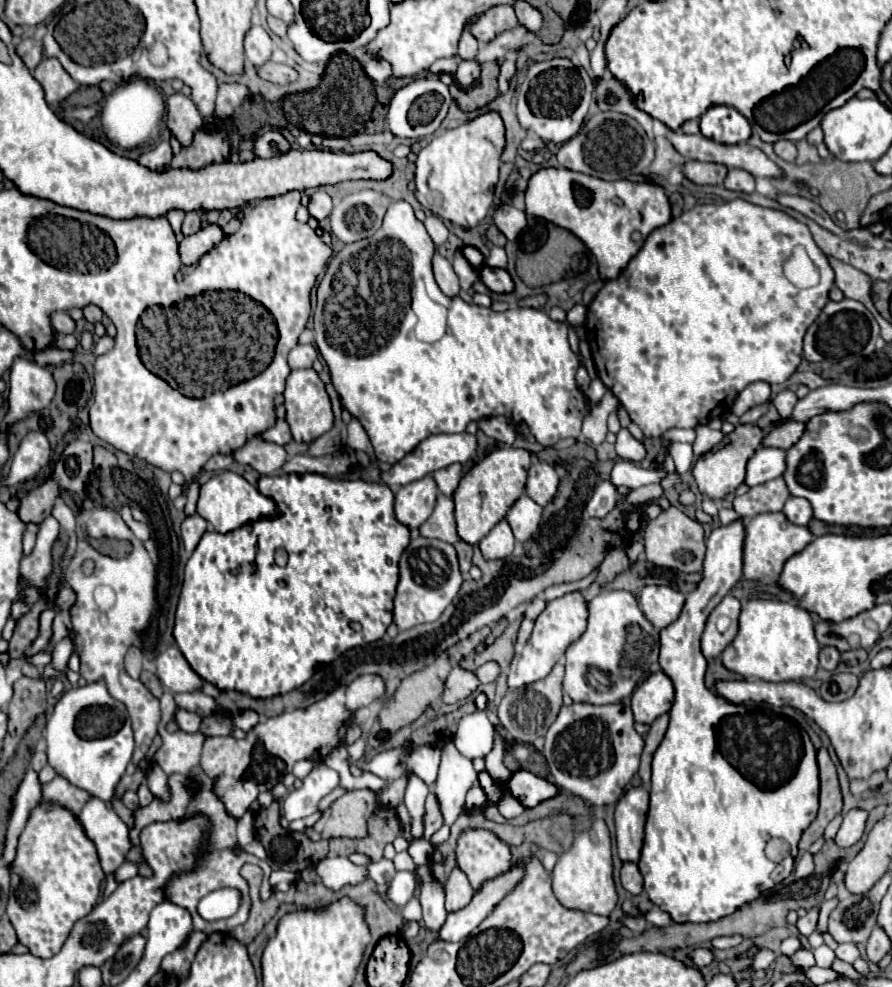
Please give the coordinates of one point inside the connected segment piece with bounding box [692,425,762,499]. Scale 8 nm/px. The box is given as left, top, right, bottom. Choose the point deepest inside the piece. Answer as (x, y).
(719, 472)

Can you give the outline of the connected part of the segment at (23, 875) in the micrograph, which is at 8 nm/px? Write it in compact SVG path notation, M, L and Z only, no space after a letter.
M42 803L32 813L20 833L18 853L12 861L12 885L8 917L18 941L36 957L56 955L72 925L88 915L100 897L104 871L94 843L86 837L78 819L64 807Z

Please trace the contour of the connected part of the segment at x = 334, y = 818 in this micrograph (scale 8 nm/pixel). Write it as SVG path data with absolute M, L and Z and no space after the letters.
M356 789L336 799L320 817L320 821L308 829L312 841L330 837L366 837L368 817L378 809L376 793L370 789Z

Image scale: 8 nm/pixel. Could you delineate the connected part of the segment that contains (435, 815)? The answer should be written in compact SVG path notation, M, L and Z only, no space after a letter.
M430 791L430 793L428 793L428 799L426 799L426 817L424 817L426 833L424 833L424 837L430 839L430 835L436 833L436 831L442 827L442 823L444 823L444 819L442 819L440 807L436 805L436 795Z

